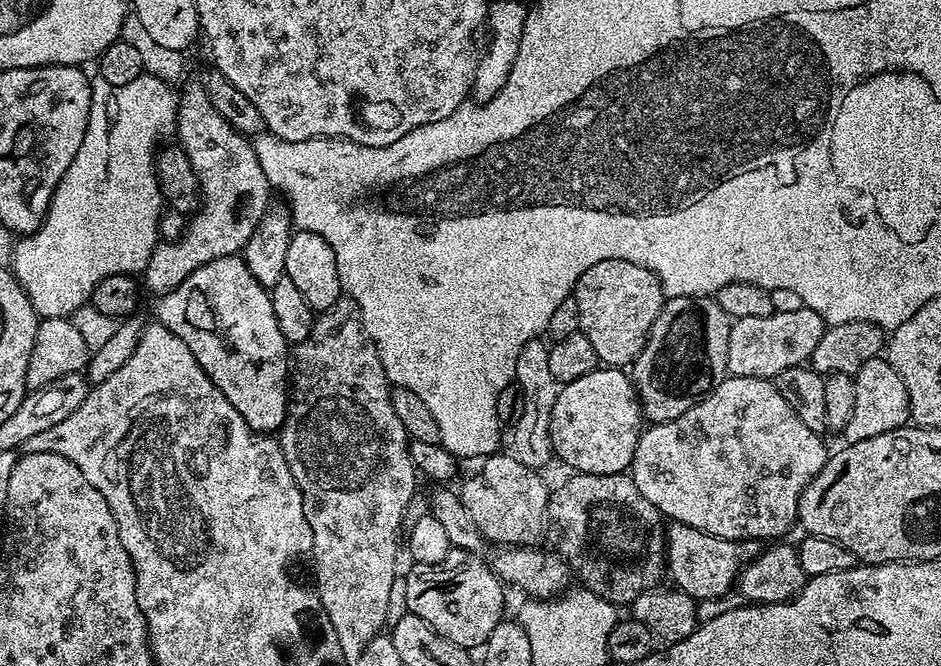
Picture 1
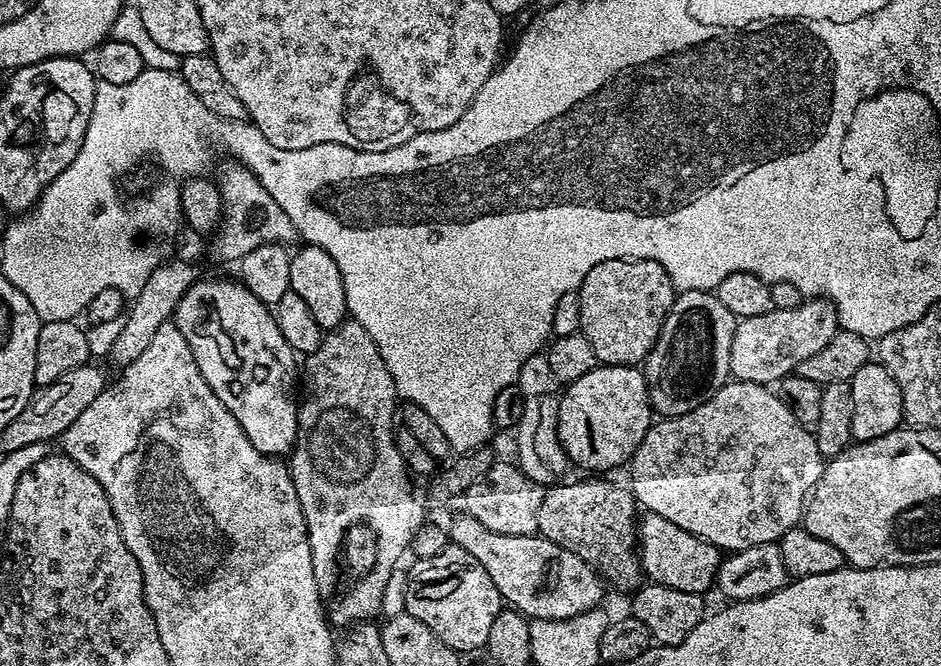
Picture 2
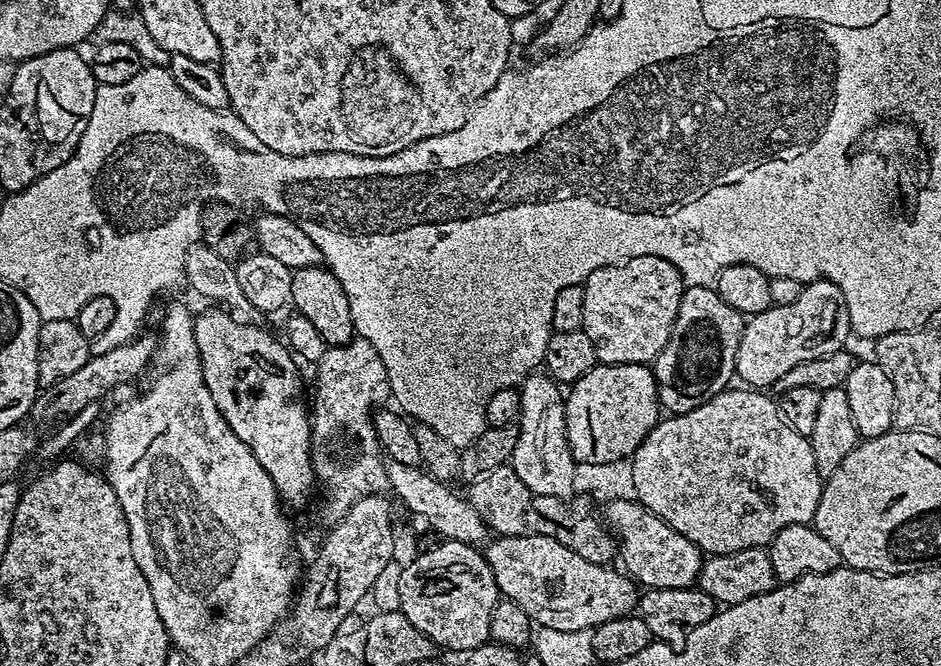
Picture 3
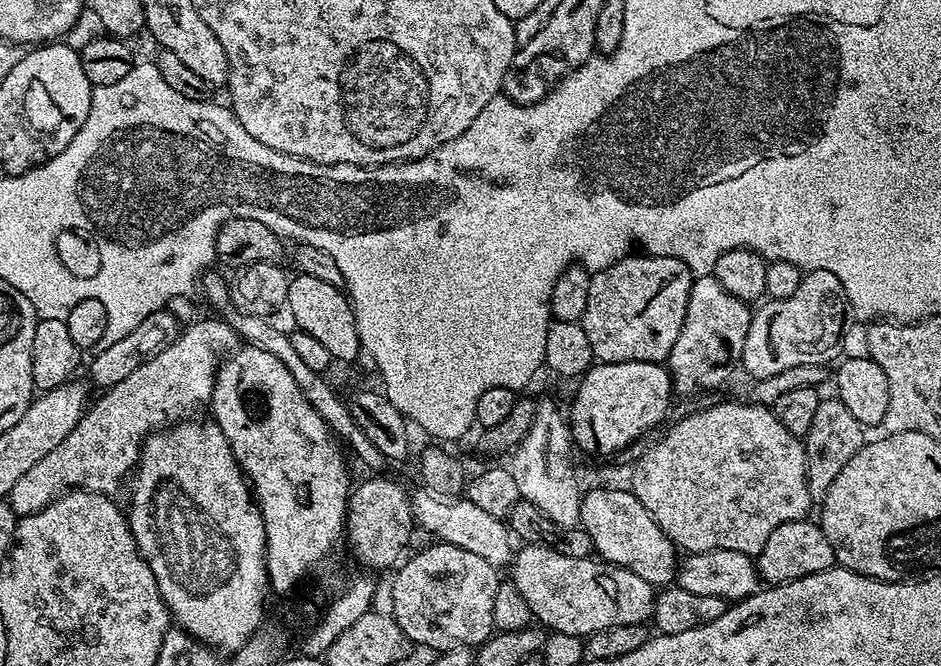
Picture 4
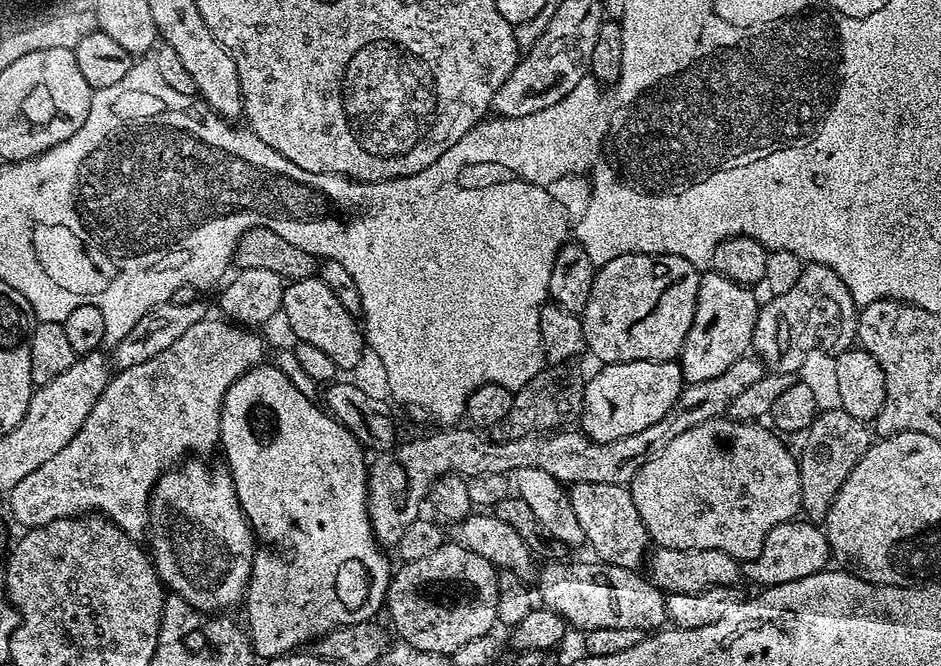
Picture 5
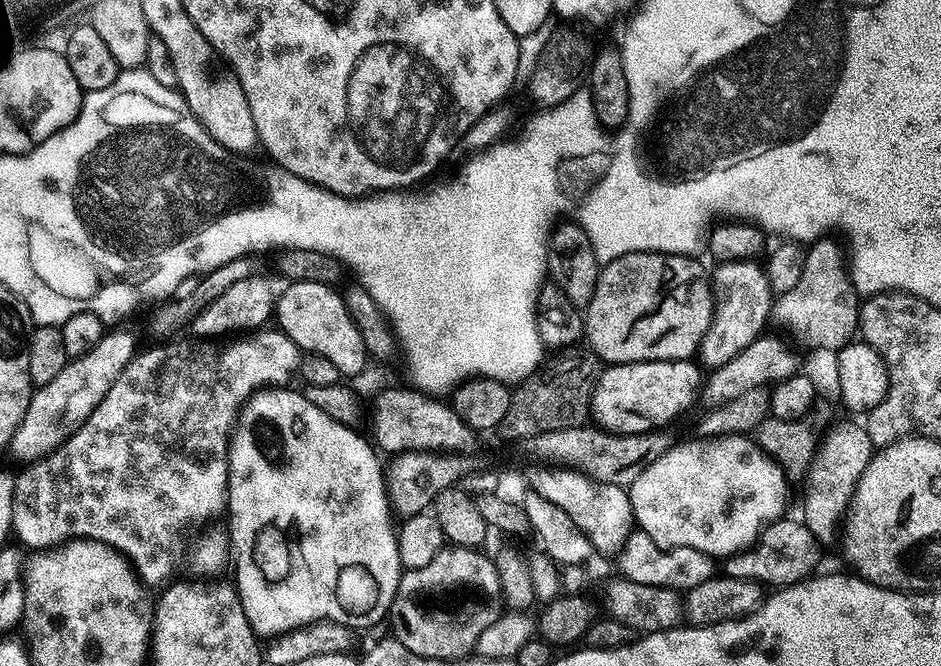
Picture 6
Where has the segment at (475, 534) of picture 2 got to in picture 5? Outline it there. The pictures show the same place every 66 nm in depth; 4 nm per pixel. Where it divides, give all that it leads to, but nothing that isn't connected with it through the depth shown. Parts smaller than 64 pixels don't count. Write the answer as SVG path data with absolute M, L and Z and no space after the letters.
M603 562L592 564L548 564L539 569L538 600L554 610L581 633L602 630L602 626L634 626L645 634L655 633L669 623L665 589L653 584L639 571Z

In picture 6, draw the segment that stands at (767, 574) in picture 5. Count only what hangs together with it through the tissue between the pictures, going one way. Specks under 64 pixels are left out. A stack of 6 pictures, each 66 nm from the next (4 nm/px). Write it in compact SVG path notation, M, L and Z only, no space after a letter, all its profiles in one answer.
M781 518L768 525L761 532L760 539L747 551L736 553L729 557L724 568L725 575L754 580L771 587L788 587L791 584L801 583L816 569L820 543L810 534L802 522Z

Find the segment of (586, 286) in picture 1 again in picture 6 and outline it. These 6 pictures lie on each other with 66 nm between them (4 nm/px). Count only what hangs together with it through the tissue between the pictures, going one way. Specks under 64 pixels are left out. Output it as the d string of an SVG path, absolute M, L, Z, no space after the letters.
M627 252L601 267L598 286L594 286L594 298L590 298L588 307L583 309L582 312L584 340L605 360L603 363L608 366L614 364L645 364L651 360L687 360L697 355L700 342L712 321L713 303L709 273L706 268L704 272L703 266L691 255L677 256L675 252Z

